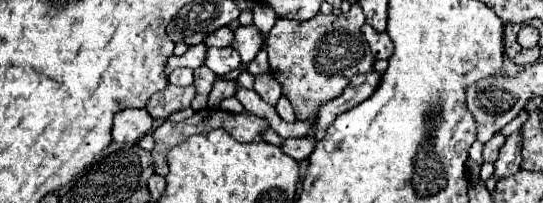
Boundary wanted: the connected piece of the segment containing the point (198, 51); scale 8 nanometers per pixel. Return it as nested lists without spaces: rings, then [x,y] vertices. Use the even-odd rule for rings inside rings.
[[[201,43],[201,45],[189,47],[187,53],[181,55],[181,57],[171,55],[171,57],[169,57],[169,63],[167,63],[167,67],[165,67],[165,75],[169,75],[169,73],[171,73],[173,69],[177,69],[177,67],[191,67],[191,69],[201,67],[203,61],[205,61],[205,51],[207,51],[207,47]]]

